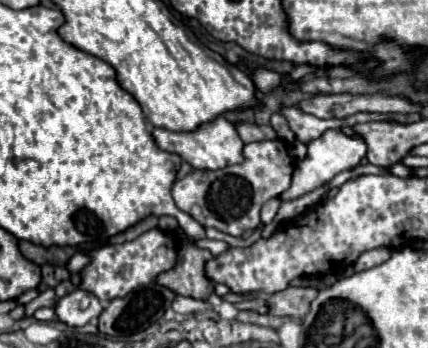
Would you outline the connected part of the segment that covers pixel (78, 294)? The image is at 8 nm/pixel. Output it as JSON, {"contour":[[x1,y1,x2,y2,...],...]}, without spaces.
{"contour":[[76,288,74,292,70,292,70,294,66,294,64,298,60,298,60,300,56,302,56,306,54,306,56,318,58,318,60,322,68,324,68,326,84,326,84,324,88,324,92,318,100,316,102,304,100,304,98,298,94,298,94,296,92,296,92,302,90,302,88,310,80,310,80,308,78,308,78,304,80,304,80,300,82,300,84,296,92,296,92,294,88,294,88,292,82,290,82,288]]}

